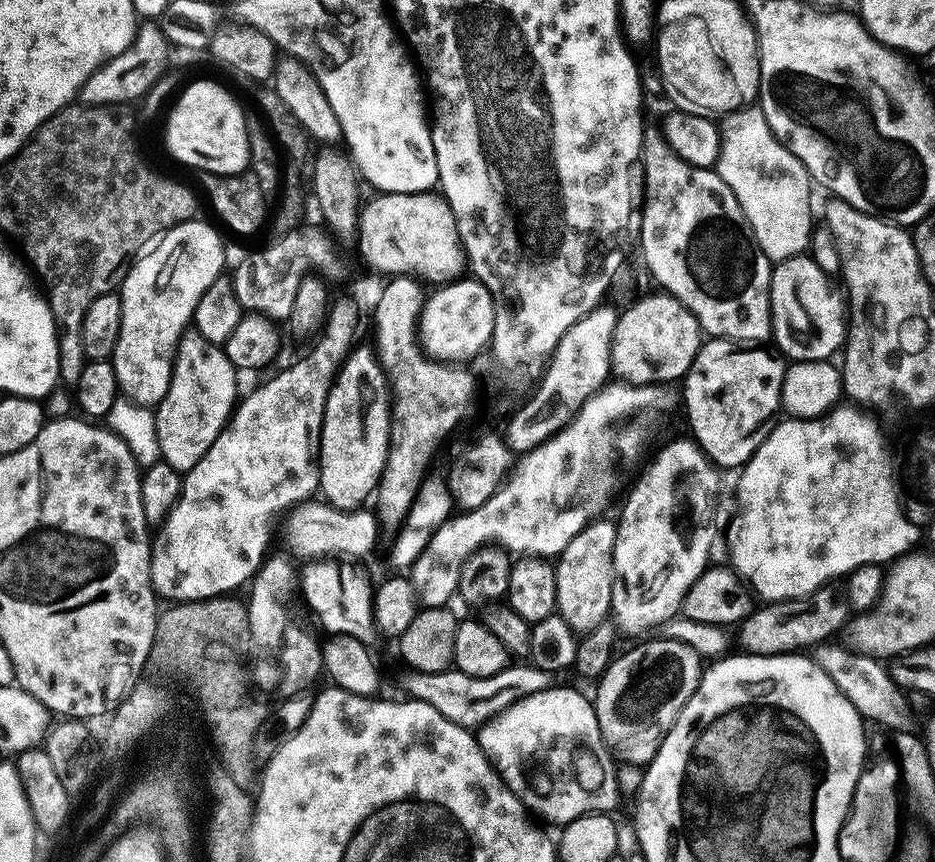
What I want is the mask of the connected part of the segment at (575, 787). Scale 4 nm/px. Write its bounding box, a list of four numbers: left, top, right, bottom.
[478,686,622,826]

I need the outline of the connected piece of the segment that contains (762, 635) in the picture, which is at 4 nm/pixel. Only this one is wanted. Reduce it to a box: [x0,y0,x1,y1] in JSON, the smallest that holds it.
[739,586,846,654]

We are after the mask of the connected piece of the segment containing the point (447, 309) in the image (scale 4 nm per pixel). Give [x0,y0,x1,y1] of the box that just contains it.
[418,278,498,362]

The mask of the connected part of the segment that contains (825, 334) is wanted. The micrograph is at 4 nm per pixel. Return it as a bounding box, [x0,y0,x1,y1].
[772,254,846,361]

